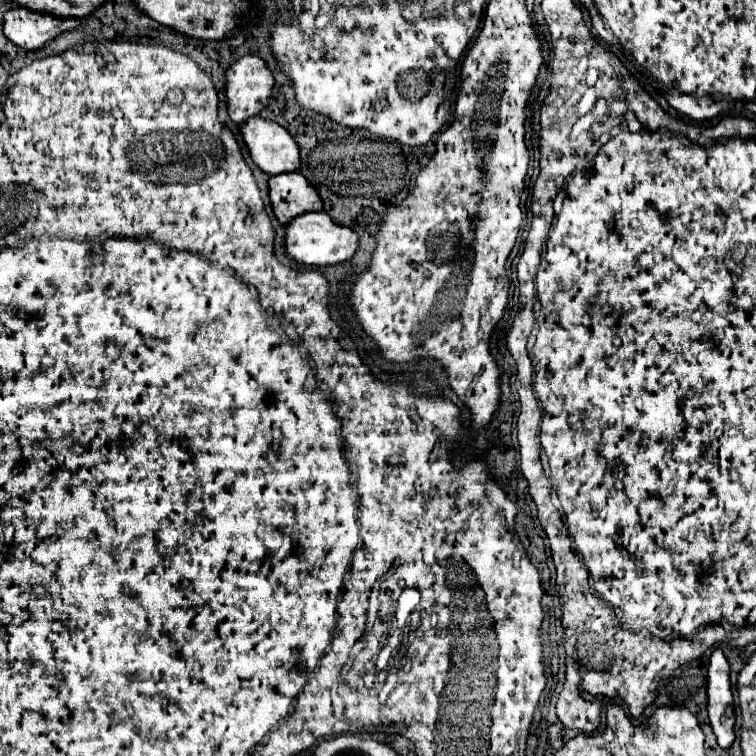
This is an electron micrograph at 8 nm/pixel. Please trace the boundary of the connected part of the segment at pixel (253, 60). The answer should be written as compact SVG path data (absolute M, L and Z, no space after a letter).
M245 55L225 71L227 111L233 123L241 123L259 115L271 99L273 75L265 61L255 55Z

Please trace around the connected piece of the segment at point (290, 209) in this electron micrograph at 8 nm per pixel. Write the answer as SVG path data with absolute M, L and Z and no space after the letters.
M283 173L269 179L269 197L273 205L273 213L281 225L291 223L297 215L309 211L321 211L323 203L301 173Z

